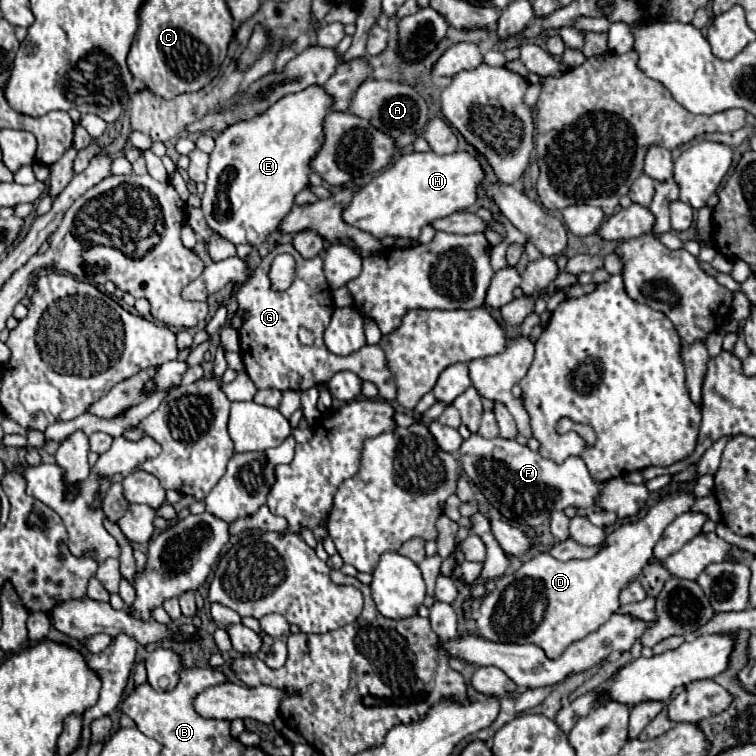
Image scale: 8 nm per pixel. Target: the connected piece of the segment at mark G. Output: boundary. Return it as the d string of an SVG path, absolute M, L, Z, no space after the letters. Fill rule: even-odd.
M281 244L273 248L257 266L253 278L249 278L249 282L239 290L237 302L239 302L239 312L243 318L243 324L239 328L239 340L241 340L239 354L243 358L249 378L255 382L259 390L261 388L309 390L313 386L327 384L337 372L349 370L349 372L355 372L361 380L373 382L379 390L381 400L385 402L395 400L397 388L395 388L393 376L389 374L389 368L385 366L385 354L377 344L375 346L365 344L359 352L353 352L349 356L337 356L325 348L323 332L331 320L335 306L331 300L331 288L323 274L321 256L307 260L291 244ZM279 254L291 254L297 262L295 280L283 292L273 290L271 278L269 278L271 262ZM301 328L313 332L311 344L303 344L299 340Z

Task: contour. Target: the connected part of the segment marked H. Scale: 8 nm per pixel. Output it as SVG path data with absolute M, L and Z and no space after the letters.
M407 152L353 196L343 218L351 226L365 230L379 240L385 236L415 240L425 224L473 206L483 182L485 170L479 164L479 158L471 152Z

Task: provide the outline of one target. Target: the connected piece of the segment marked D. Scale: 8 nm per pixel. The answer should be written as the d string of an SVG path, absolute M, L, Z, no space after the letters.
M671 492L659 498L643 518L613 528L599 552L589 560L559 562L549 554L539 554L513 574L501 576L495 582L495 590L481 598L477 612L479 634L493 642L535 644L543 648L549 658L559 658L569 644L595 632L617 612L621 606L619 592L639 578L665 528L677 516L691 510L693 504L693 492Z

